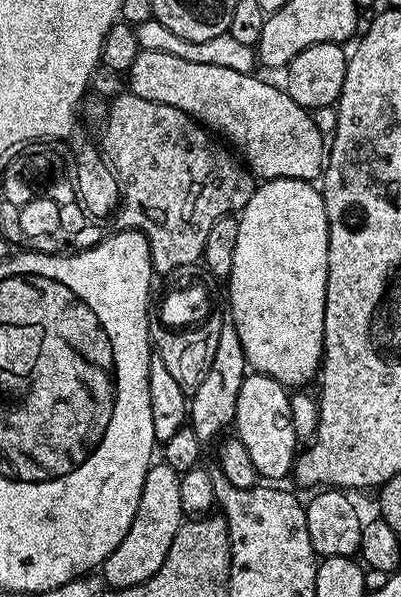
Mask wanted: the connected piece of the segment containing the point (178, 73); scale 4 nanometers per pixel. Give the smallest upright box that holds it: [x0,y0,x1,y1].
[126,50,326,182]

